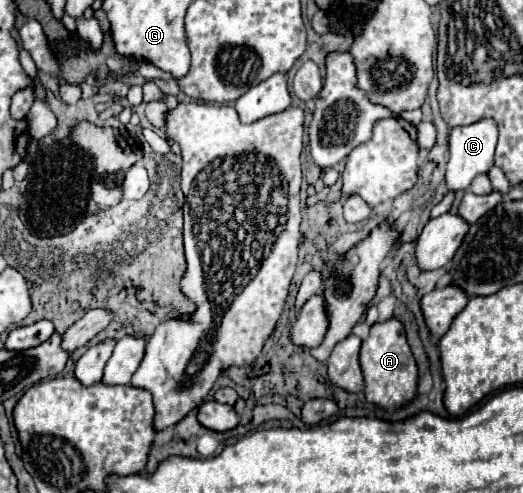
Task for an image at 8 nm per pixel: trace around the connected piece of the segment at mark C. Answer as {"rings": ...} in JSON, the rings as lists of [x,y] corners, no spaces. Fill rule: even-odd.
{"rings":[[[478,120],[476,124],[468,124],[468,126],[460,126],[460,128],[452,128],[450,132],[450,160],[448,160],[448,168],[446,168],[446,184],[448,190],[468,190],[470,182],[474,176],[488,172],[494,164],[494,148],[496,148],[496,140],[498,140],[498,128],[496,128],[496,120]]]}

